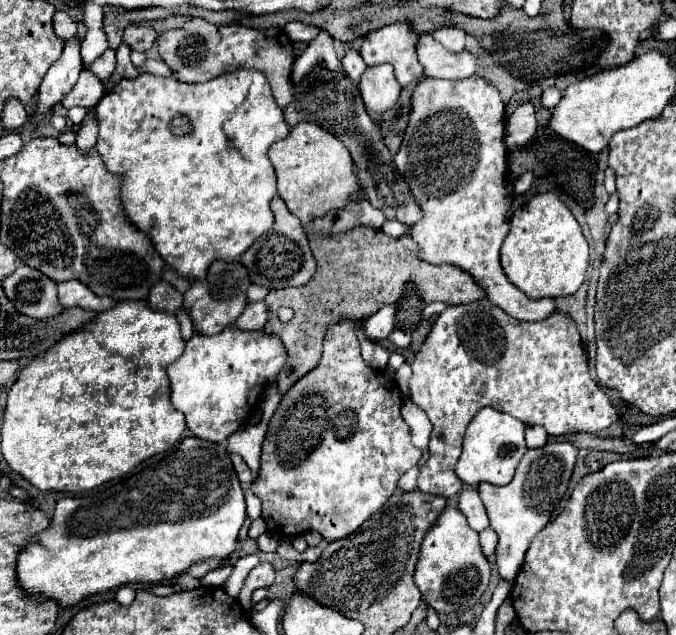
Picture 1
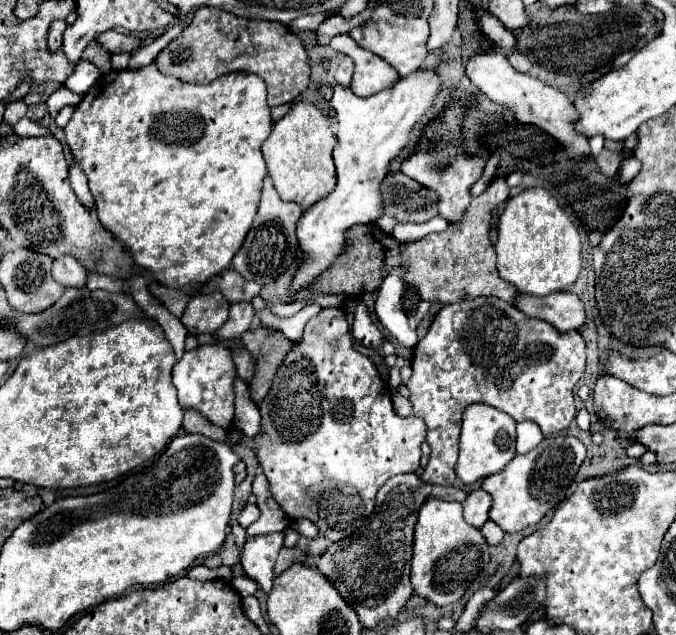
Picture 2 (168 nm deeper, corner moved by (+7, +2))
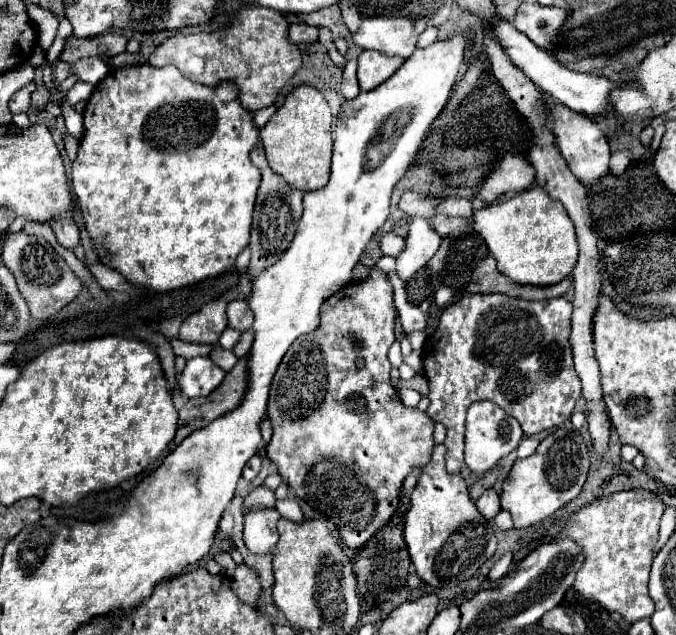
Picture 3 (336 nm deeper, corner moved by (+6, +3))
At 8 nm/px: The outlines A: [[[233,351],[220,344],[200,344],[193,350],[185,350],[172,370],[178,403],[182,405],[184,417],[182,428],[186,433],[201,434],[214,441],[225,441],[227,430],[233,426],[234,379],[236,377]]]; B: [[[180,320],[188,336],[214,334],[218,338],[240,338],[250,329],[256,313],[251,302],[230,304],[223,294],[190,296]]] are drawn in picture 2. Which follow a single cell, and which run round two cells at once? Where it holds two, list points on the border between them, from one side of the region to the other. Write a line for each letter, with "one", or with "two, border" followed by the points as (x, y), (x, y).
A: two, border (183, 408), (186, 406), (195, 408), (210, 422), (222, 426), (226, 430)
B: two, border (230, 304), (226, 320), (214, 334)

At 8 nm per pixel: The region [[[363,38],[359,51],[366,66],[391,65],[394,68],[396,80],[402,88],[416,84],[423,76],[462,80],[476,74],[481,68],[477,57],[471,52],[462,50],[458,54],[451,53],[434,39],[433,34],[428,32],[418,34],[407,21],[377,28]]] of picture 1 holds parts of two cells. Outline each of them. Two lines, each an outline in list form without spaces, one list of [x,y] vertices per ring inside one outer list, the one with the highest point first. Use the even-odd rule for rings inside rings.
[[[407,21],[396,22],[384,27],[377,28],[363,37],[360,55],[364,59],[366,66],[373,67],[376,65],[389,64],[394,68],[395,77],[402,88],[416,84],[418,80],[425,76],[424,68],[418,61],[415,51],[418,32],[413,30],[411,24]]]
[[[428,32],[419,33],[415,51],[425,76],[462,80],[476,74],[481,68],[477,57],[471,52],[462,50],[458,54],[451,53]]]

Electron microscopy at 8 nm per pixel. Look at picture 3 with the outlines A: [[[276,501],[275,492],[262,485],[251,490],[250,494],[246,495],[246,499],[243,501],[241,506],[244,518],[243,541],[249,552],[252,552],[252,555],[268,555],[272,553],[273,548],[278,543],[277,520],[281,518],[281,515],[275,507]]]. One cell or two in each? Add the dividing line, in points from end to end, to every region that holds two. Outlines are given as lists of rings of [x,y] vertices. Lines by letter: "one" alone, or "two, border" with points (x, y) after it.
A: two, border (274, 507), (250, 509), (243, 515)

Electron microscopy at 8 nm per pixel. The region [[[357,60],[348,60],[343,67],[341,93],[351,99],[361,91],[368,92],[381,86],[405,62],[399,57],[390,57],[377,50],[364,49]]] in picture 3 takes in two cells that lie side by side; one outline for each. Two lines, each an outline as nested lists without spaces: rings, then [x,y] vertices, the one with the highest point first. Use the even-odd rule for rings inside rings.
[[[364,49],[357,58],[357,79],[361,91],[368,92],[381,86],[405,62],[377,50]]]
[[[348,60],[343,67],[341,93],[344,99],[351,99],[358,94],[361,90],[357,79],[357,60]]]

